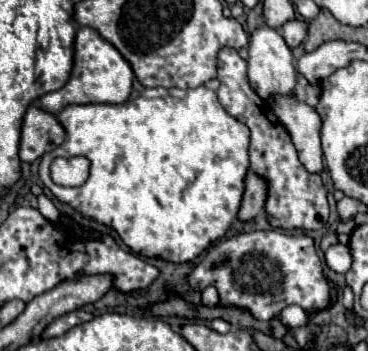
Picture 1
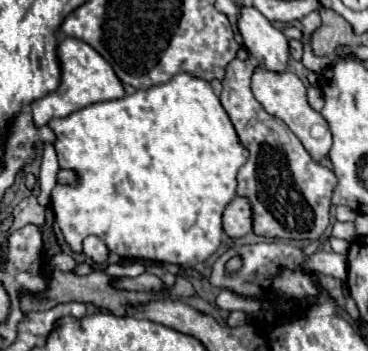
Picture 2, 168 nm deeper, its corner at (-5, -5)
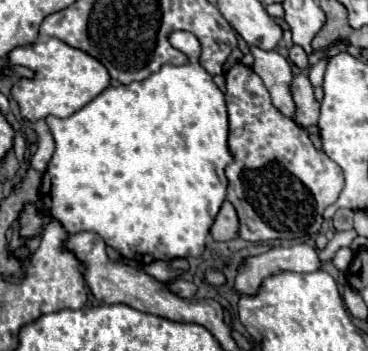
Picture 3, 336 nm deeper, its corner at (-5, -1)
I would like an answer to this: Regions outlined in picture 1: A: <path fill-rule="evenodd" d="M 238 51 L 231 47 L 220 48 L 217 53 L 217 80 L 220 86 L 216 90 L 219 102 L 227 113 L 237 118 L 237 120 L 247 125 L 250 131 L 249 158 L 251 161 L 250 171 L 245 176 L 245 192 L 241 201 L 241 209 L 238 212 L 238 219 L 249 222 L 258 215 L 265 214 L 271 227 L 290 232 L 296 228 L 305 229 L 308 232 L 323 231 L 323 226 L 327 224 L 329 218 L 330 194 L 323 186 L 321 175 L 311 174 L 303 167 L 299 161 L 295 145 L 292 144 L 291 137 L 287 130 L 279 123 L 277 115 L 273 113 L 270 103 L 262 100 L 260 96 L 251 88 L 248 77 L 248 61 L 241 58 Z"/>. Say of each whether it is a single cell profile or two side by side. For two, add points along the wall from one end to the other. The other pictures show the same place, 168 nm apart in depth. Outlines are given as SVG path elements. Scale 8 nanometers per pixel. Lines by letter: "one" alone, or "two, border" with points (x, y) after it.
A: two, border (250, 170), (252, 169), (258, 173), (267, 184), (264, 213)

